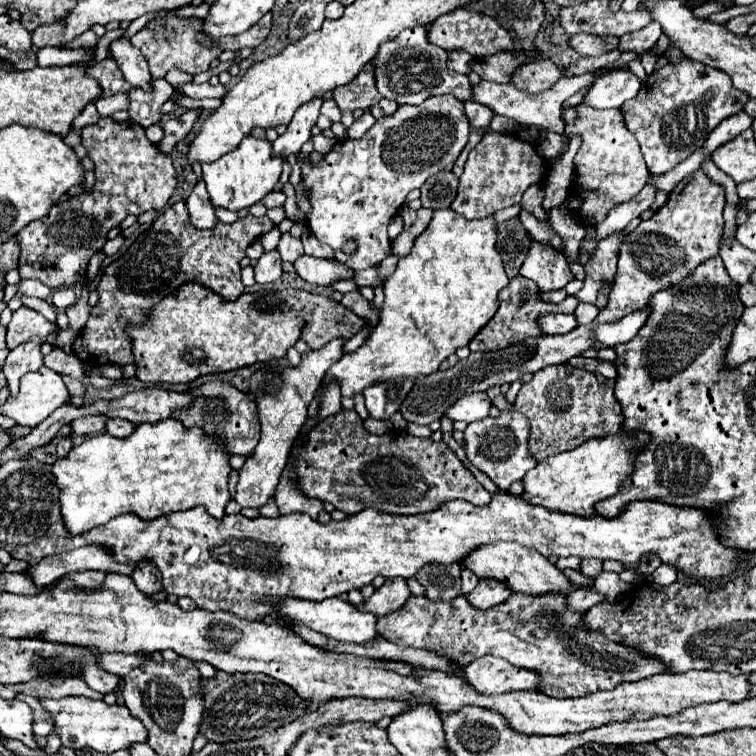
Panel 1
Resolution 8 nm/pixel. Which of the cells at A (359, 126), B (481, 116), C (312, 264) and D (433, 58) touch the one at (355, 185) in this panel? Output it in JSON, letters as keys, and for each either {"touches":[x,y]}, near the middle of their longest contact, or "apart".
{"A":{"touches":[364,133]},"B":{"touches":[466,115]},"C":{"touches":[344,263]},"D":{"touches":[433,96]}}

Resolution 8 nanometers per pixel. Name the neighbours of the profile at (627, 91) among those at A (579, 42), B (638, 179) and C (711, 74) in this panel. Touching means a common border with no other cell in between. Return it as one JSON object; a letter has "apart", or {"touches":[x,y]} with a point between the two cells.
{"A":"apart","B":{"touches":[599,108]},"C":{"touches":[633,96]}}

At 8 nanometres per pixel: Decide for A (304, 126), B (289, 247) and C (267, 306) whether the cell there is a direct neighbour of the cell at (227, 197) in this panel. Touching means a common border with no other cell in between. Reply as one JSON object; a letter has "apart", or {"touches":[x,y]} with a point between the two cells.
{"A":{"touches":[276,153]},"B":"apart","C":"apart"}

